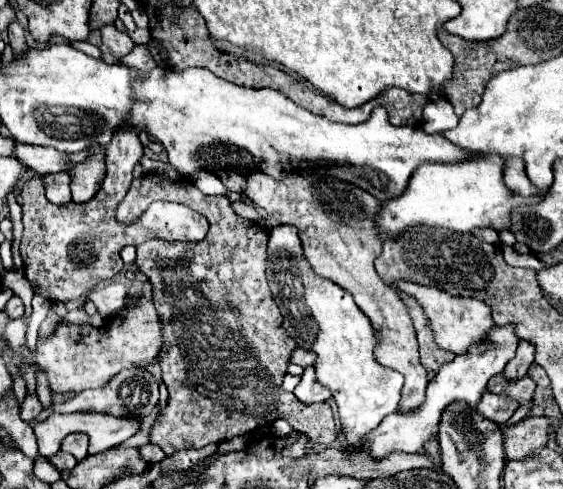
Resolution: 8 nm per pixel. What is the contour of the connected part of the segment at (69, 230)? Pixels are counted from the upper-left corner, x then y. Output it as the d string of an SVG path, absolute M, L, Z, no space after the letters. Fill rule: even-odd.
M118 128L110 144L106 144L106 180L98 194L86 204L70 202L56 206L46 200L40 176L24 182L20 190L20 196L24 198L24 236L20 252L24 260L24 274L34 292L42 294L50 302L74 302L86 296L100 280L110 280L124 268L120 250L126 244L140 244L150 238L198 242L206 236L208 220L176 202L152 204L132 226L116 222L116 208L130 188L132 170L140 162L142 154L144 148L138 140L138 132L134 132L134 128Z

